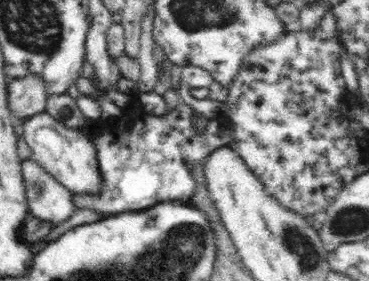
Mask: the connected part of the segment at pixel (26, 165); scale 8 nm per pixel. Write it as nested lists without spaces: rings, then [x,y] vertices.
[[[32,158],[22,161],[22,177],[30,214],[56,226],[76,212],[71,192]]]

